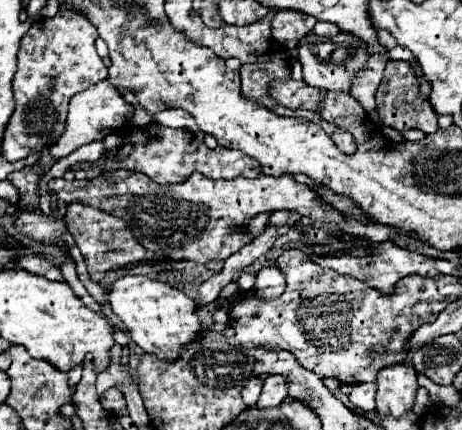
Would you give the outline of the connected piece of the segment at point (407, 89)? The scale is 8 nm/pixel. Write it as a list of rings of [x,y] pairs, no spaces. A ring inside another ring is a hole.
[[[389,60],[387,62],[387,68],[383,72],[383,80],[381,80],[377,94],[375,94],[375,100],[377,100],[377,116],[379,116],[381,126],[395,128],[397,132],[405,132],[409,128],[419,128],[425,134],[439,130],[437,112],[433,110],[431,102],[427,102],[427,106],[421,106],[425,102],[425,98],[419,96],[415,74],[411,72],[409,64],[403,60]],[[403,104],[413,104],[413,106],[403,106]]]

